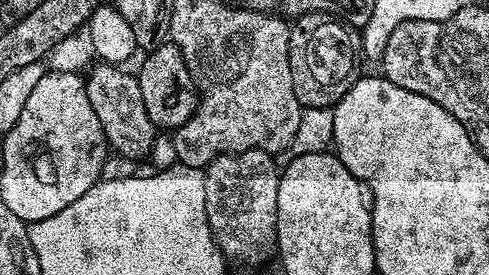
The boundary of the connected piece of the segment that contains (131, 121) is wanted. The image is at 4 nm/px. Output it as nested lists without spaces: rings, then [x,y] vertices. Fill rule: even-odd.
[[[94,63],[94,68],[87,72],[85,89],[91,102],[91,110],[95,110],[95,118],[99,118],[99,126],[103,126],[105,140],[116,155],[138,158],[148,157],[159,137],[159,129],[151,122],[147,114],[147,106],[143,106],[143,93],[139,91],[136,75],[116,64]]]

